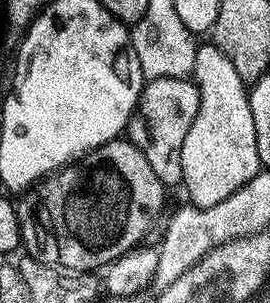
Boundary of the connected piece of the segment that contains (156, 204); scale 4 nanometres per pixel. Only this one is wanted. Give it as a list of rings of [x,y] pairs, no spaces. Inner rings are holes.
[[[124,137],[95,148],[84,158],[68,165],[64,170],[39,182],[17,202],[17,215],[21,225],[21,244],[28,257],[43,264],[67,268],[75,272],[97,272],[108,262],[123,256],[123,252],[146,241],[145,233],[165,206],[167,188],[155,176],[147,156]]]

